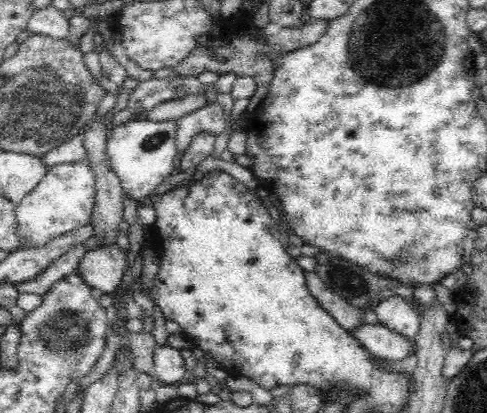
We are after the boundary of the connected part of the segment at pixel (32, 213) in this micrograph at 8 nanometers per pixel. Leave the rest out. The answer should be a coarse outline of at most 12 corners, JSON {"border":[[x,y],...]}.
{"border":[[87,162],[51,166],[16,205],[23,248],[90,224]]}

